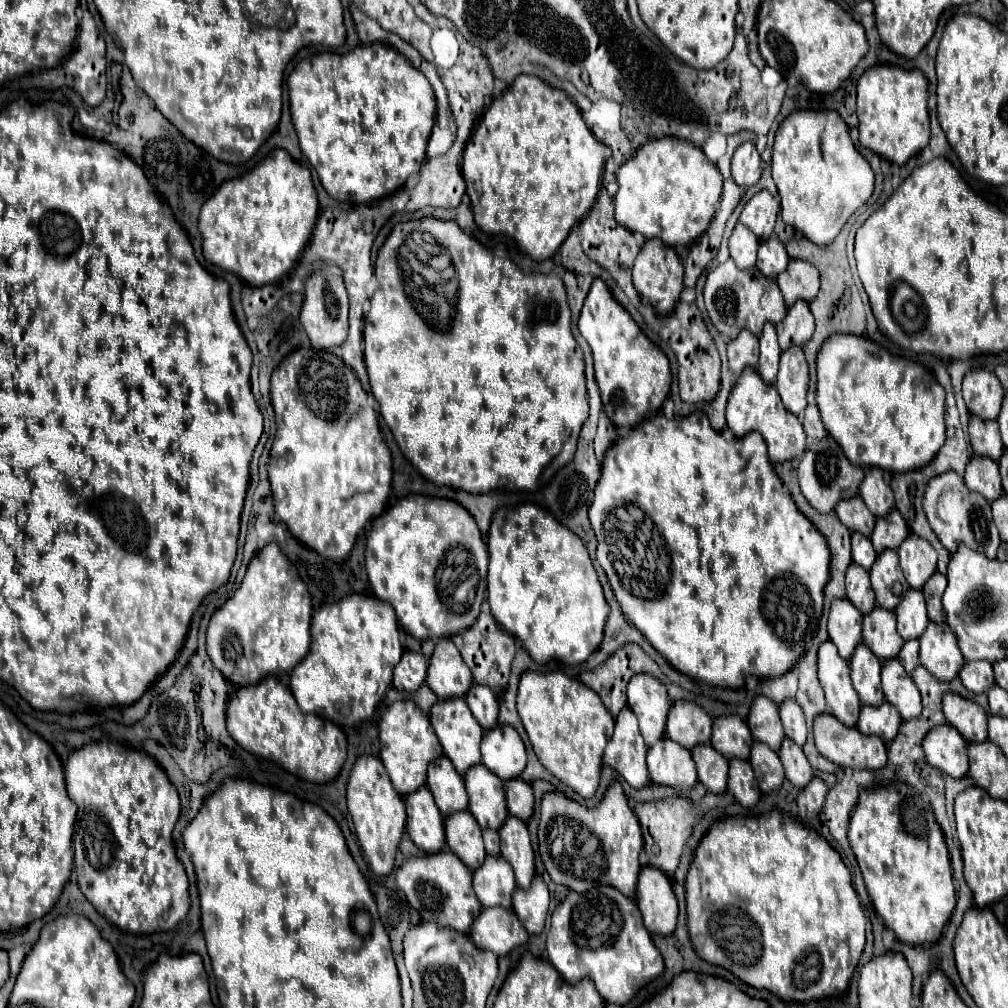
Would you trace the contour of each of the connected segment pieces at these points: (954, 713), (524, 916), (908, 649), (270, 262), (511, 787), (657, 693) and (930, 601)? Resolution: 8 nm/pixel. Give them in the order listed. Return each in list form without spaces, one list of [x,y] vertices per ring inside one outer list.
[[[946,692],[942,708],[948,724],[952,724],[968,742],[984,742],[988,738],[986,732],[988,716],[978,704],[962,698],[960,694]]]
[[[536,874],[536,880],[532,880],[532,888],[516,888],[512,894],[512,910],[530,934],[540,934],[544,930],[548,904],[550,892],[540,874]]]
[[[908,640],[904,642],[900,654],[898,654],[900,664],[906,668],[906,672],[912,672],[918,664],[918,640]]]
[[[276,148],[262,160],[260,172],[226,180],[200,208],[200,234],[204,258],[210,264],[238,274],[252,286],[278,282],[292,270],[310,240],[318,216],[318,198],[308,168]]]
[[[512,778],[504,782],[504,790],[506,790],[506,804],[510,814],[526,822],[534,810],[534,796],[530,784],[520,778]]]
[[[640,674],[632,676],[628,682],[628,706],[638,716],[640,732],[648,746],[664,736],[670,704],[672,702],[668,700],[668,692],[664,684],[656,680],[656,676]]]
[[[936,572],[934,576],[930,576],[930,580],[924,584],[922,592],[926,596],[926,604],[928,604],[928,616],[932,622],[944,622],[944,610],[942,610],[942,594],[946,590],[946,576],[942,576],[940,572]]]

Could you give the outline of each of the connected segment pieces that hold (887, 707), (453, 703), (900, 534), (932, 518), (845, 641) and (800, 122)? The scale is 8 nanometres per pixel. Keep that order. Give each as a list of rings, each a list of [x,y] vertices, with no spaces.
[[[882,702],[880,706],[862,706],[856,728],[864,736],[876,734],[888,744],[898,734],[900,722],[902,722],[902,718],[896,712],[896,708],[888,702]]]
[[[450,698],[436,702],[430,710],[430,724],[444,748],[444,754],[452,760],[454,768],[460,774],[464,774],[472,764],[480,764],[480,740],[484,730],[480,728],[480,724],[476,724],[476,718],[472,716],[464,698]]]
[[[894,508],[892,512],[888,512],[888,516],[876,518],[876,526],[874,526],[870,540],[872,540],[872,546],[876,548],[876,552],[880,554],[886,548],[896,550],[906,536],[908,536],[908,526],[906,526],[904,518],[900,516],[900,512]]]
[[[944,472],[928,482],[928,488],[924,492],[924,512],[934,534],[948,552],[956,552],[958,544],[964,542],[970,548],[986,554],[988,558],[996,558],[1000,536],[992,520],[990,504],[978,492],[968,490],[964,480],[956,472]]]
[[[848,598],[834,600],[828,616],[828,634],[844,660],[848,660],[854,648],[862,642],[860,632],[862,632],[860,610],[856,610]]]
[[[796,110],[784,118],[772,146],[772,178],[780,194],[782,220],[816,244],[830,244],[874,190],[874,172],[856,150],[846,122],[834,110]]]

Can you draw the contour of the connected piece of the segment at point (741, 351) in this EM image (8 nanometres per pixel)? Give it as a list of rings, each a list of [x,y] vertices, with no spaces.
[[[744,330],[736,340],[728,342],[728,364],[734,374],[740,374],[746,366],[756,366],[758,360],[758,338]]]

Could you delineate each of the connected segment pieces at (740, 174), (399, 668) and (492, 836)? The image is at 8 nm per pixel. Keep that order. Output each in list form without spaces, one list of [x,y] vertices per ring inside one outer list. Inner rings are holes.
[[[744,142],[740,148],[736,148],[732,156],[732,178],[740,186],[752,186],[758,182],[762,176],[762,166],[760,166],[760,154],[754,146],[754,142]]]
[[[406,650],[402,660],[394,666],[392,686],[402,692],[416,692],[426,680],[428,660],[420,652]]]
[[[484,828],[482,830],[482,836],[484,836],[484,846],[486,846],[486,852],[488,854],[498,854],[498,832],[496,830],[490,830],[490,828]]]

